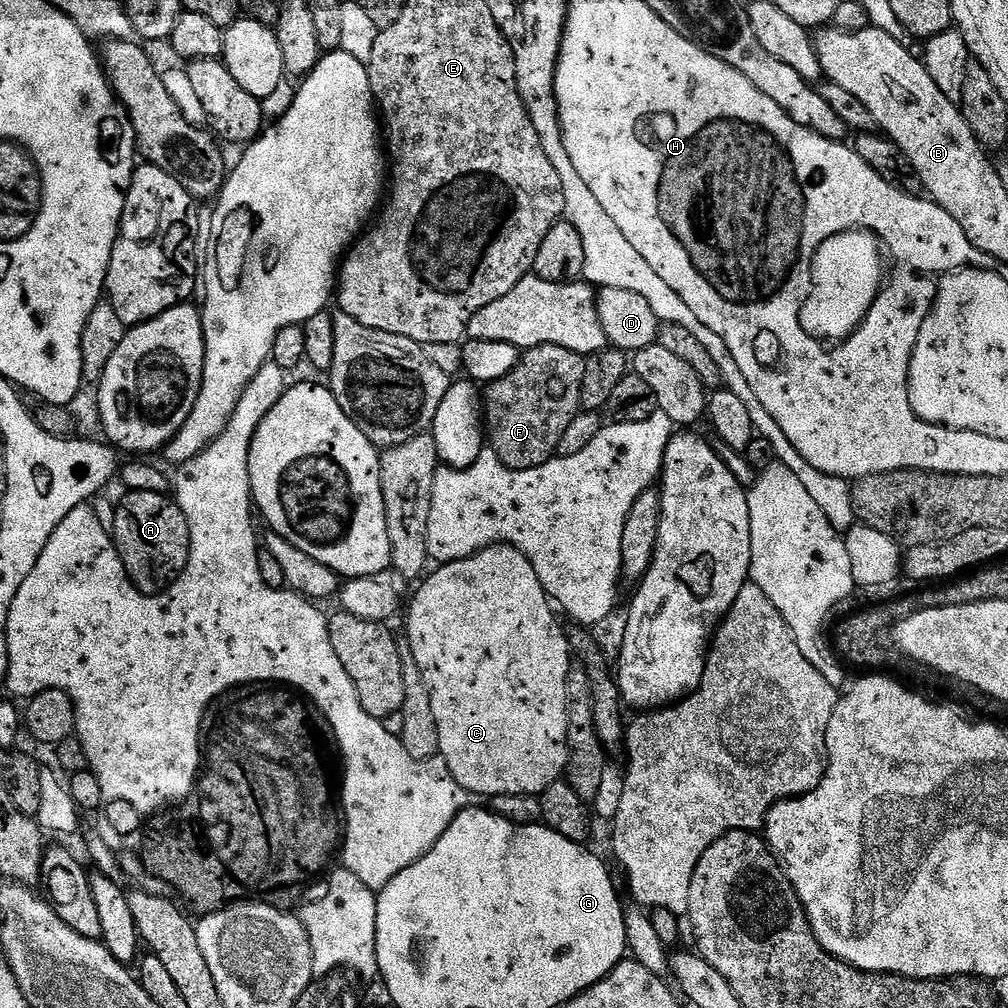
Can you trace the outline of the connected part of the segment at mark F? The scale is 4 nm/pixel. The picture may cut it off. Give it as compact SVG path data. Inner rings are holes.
M543 344L527 349L521 355L516 368L506 378L498 378L483 389L483 423L486 425L486 440L507 468L530 470L542 466L556 456L558 442L566 434L570 422L581 412L580 391L586 374L586 359L566 346Z

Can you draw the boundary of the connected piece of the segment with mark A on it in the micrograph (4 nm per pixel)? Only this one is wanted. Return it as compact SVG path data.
M125 491L123 495L112 524L110 520L112 538L116 541L116 549L133 586L142 594L157 596L159 592L165 592L174 581L180 579L182 570L186 570L186 562L190 558L190 526L186 522L186 514L182 514L175 499L165 494Z

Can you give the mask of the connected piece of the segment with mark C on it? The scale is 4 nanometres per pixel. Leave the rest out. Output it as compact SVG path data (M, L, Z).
M495 544L492 548L484 548L470 558L439 565L435 570L437 572L429 571L423 577L424 585L417 590L416 597L414 592L407 605L406 642L414 654L414 662L418 662L418 670L426 682L426 690L430 690L430 707L434 709L434 722L438 722L439 759L446 762L454 782L458 782L458 786L465 788L473 797L491 798L502 794L539 796L568 771L566 682L568 671L574 666L574 657L568 647L565 625L562 626L556 621L556 616L552 613L553 601L546 594L542 582L538 582L538 574L534 574L534 566L530 566L530 558L526 558L524 552L511 548L508 544Z

